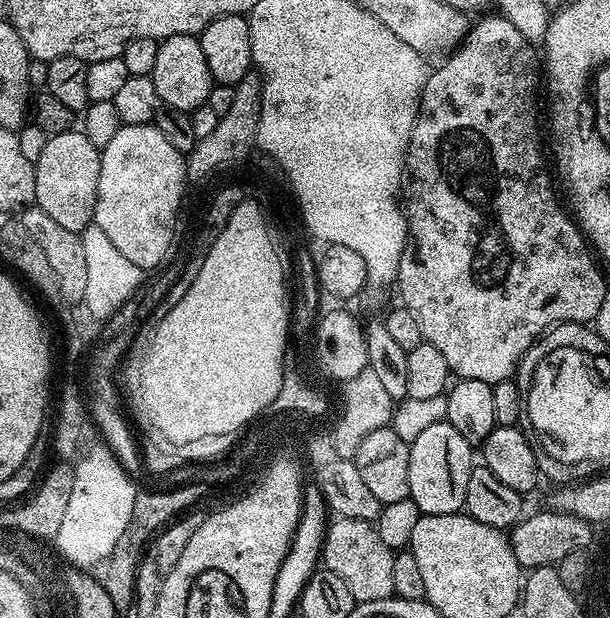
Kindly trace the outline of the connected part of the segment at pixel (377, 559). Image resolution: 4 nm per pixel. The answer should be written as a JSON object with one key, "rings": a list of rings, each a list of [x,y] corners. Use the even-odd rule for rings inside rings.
{"rings":[[[340,516],[328,522],[323,542],[323,565],[347,583],[354,602],[378,601],[394,596],[394,556],[394,550],[383,543],[374,522]]]}

